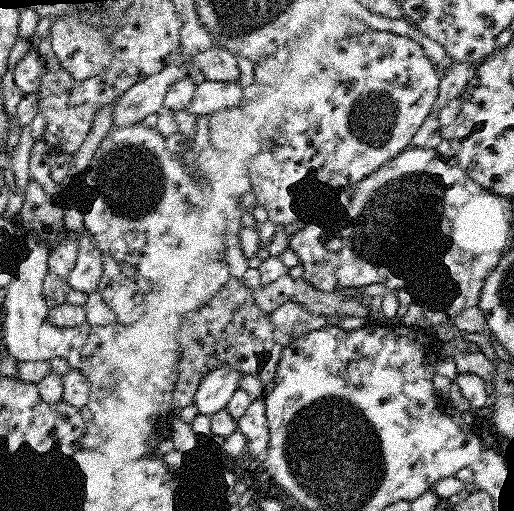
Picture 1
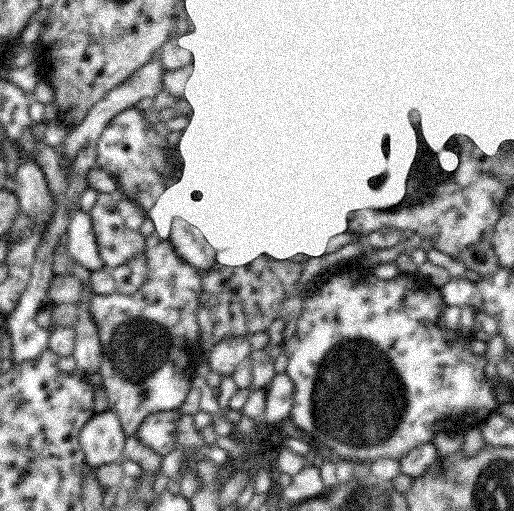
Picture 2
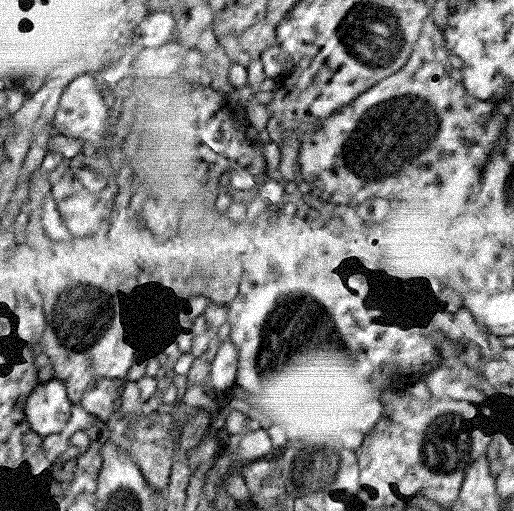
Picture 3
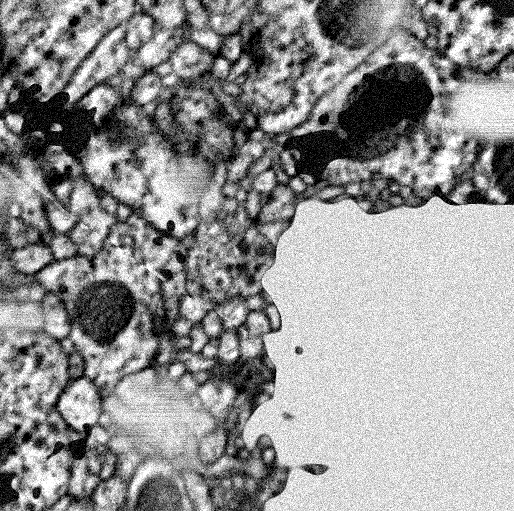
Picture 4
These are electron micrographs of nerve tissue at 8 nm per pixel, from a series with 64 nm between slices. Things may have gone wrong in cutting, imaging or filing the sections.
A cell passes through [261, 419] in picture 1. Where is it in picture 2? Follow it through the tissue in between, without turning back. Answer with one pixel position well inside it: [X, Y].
[280, 390]

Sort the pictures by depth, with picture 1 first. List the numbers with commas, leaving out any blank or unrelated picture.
1, 4, 2, 3

